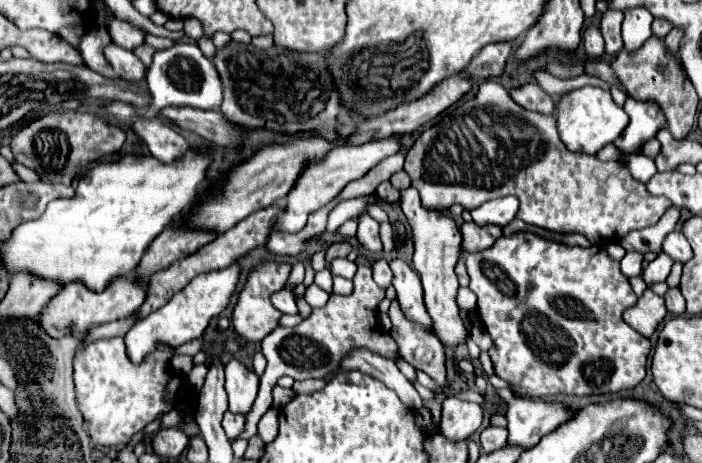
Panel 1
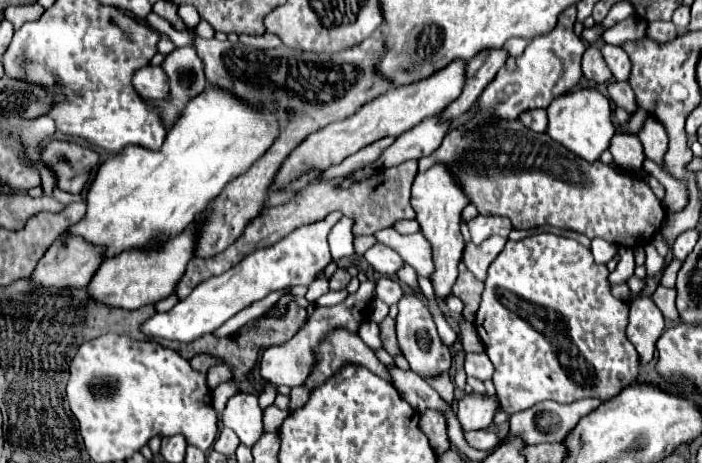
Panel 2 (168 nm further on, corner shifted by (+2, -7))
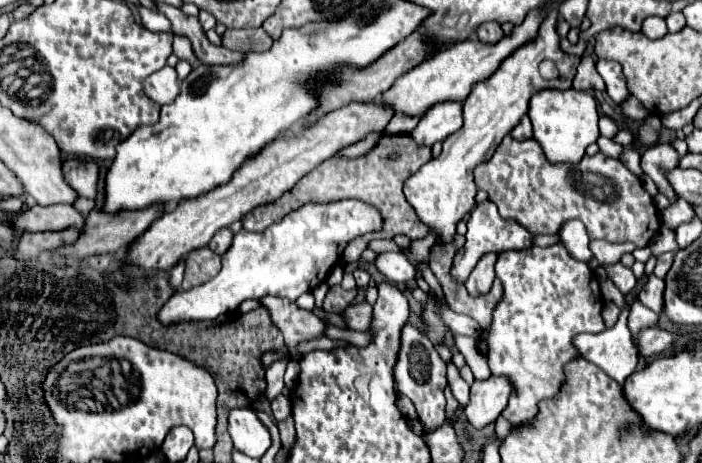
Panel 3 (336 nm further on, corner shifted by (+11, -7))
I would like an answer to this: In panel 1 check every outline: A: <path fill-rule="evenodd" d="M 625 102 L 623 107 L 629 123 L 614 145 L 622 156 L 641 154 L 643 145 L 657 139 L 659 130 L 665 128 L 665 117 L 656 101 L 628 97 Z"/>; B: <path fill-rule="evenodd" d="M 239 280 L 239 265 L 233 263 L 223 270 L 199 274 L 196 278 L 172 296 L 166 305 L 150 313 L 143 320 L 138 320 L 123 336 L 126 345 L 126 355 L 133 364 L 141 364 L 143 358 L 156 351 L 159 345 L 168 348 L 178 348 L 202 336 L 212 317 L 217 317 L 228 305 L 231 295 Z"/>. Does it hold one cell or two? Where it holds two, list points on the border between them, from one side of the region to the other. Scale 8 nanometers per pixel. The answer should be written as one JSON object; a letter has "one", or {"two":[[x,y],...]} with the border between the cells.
{"A":"one","B":"one"}

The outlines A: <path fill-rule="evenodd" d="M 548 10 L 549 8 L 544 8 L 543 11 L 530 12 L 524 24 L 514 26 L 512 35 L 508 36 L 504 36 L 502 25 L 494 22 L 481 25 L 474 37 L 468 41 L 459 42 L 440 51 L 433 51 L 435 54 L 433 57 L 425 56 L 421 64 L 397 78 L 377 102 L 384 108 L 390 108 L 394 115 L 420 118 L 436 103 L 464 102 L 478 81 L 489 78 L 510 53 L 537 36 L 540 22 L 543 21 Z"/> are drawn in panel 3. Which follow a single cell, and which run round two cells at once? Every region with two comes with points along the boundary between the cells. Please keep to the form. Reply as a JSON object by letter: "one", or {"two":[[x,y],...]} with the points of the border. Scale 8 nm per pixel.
{"A":{"two":[[503,36],[494,44],[486,44],[474,37]]}}

